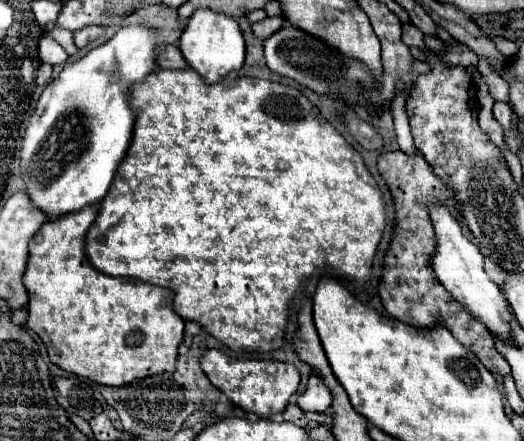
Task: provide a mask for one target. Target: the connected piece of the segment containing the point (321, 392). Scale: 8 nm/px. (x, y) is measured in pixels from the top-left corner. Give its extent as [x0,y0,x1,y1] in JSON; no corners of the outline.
[298,376,332,412]

